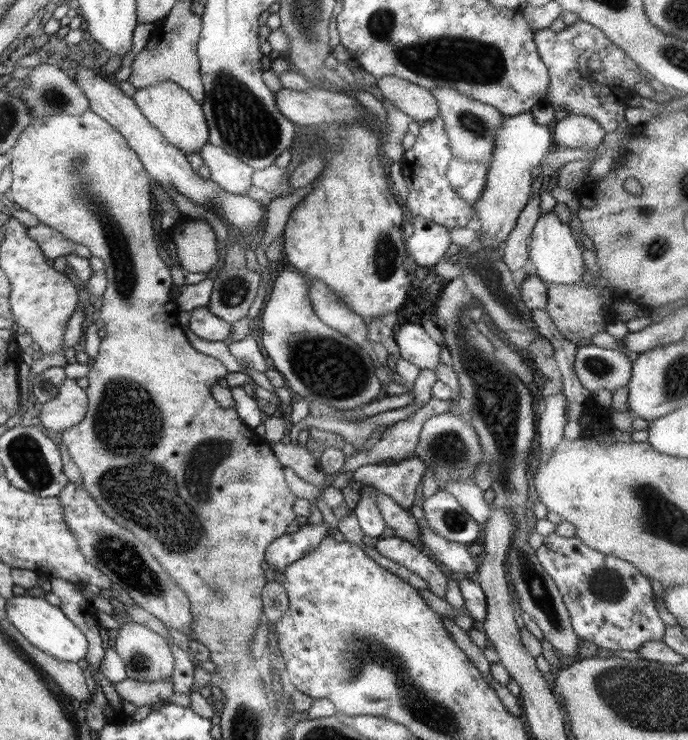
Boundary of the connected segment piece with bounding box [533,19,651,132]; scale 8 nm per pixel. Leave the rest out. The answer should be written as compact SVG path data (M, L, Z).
M577 20L571 26L565 26L560 32L552 32L544 29L533 33L533 42L536 46L537 55L545 65L548 72L548 88L543 103L559 110L563 107L567 115L587 115L599 123L605 132L614 132L625 119L623 110L627 107L627 101L634 93L634 85L639 81L651 78L647 72L643 72L633 60L629 59L620 48L611 44L609 38L595 29L587 22Z

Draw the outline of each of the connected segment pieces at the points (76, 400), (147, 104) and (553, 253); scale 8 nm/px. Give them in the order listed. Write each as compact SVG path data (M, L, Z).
M65 377L59 392L46 401L40 410L40 424L44 432L67 431L81 423L86 408L86 393L77 386L75 379Z
M163 80L151 86L137 88L131 100L137 104L137 108L145 116L147 122L155 126L171 146L184 153L197 153L199 148L207 142L208 128L200 105L175 82Z
M553 212L537 218L528 240L528 260L532 272L546 284L575 285L583 280L582 249L571 235L571 228L563 224Z

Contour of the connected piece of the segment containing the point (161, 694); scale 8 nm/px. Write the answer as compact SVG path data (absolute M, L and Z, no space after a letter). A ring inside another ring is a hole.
M125 678L119 682L113 682L111 685L113 685L113 689L121 700L127 700L137 707L144 706L147 708L154 702L161 702L161 700L169 698L173 693L170 679L139 682L138 680Z

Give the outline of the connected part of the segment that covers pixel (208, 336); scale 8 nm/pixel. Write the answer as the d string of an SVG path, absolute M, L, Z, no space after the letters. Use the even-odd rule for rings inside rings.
M207 307L193 308L189 311L189 314L191 314L191 316L186 326L195 336L209 343L221 343L227 338L227 334L230 332L230 324L211 314Z

